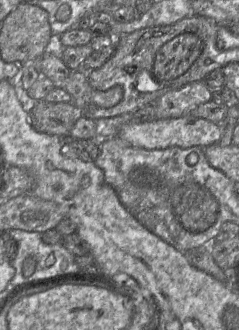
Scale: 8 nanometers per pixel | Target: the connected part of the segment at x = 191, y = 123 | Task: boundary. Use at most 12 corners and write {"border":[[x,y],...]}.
{"border":[[188,114],[129,122],[117,137],[148,150],[206,148],[223,125]]}

